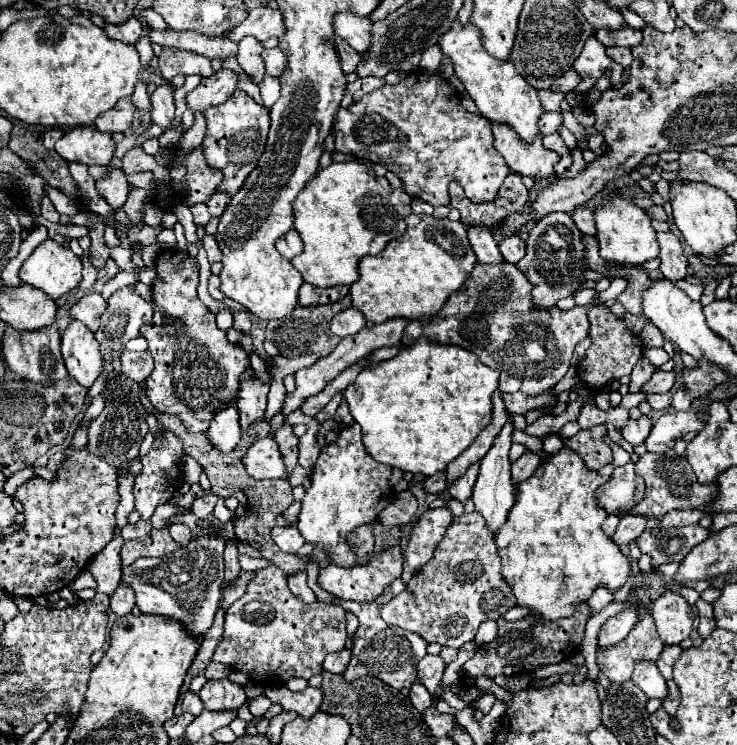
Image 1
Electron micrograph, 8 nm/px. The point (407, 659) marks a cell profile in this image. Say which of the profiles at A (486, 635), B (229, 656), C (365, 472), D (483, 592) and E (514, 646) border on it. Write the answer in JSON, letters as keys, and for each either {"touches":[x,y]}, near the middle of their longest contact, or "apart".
{"A":"apart","B":{"touches":[340,605]},"C":"apart","D":{"touches":[396,625]},"E":"apart"}

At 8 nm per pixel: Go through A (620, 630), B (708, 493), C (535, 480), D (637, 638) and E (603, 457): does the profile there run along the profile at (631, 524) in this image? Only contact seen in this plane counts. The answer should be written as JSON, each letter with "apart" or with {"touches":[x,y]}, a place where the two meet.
{"A":"apart","B":{"touches":[639,515]},"C":{"touches":[615,543]},"D":"apart","E":"apart"}

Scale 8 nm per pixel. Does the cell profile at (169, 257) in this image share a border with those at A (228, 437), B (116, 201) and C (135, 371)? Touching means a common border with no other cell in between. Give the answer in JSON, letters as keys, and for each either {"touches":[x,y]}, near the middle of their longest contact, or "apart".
{"A":{"touches":[211,420]},"B":"apart","C":{"touches":[153,364]}}

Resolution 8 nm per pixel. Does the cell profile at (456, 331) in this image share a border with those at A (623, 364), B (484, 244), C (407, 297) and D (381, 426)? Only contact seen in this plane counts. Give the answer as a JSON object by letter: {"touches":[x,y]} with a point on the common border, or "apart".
{"A":{"touches":[588,320]},"B":{"touches":[489,263]},"C":{"touches":[446,299]},"D":{"touches":[459,347]}}

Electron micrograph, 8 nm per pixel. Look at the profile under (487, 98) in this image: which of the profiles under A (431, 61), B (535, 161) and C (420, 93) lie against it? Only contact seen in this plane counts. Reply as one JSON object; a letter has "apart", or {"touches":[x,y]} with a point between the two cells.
{"A":{"touches":[440,49]},"B":{"touches":[515,131]},"C":{"touches":[486,118]}}

